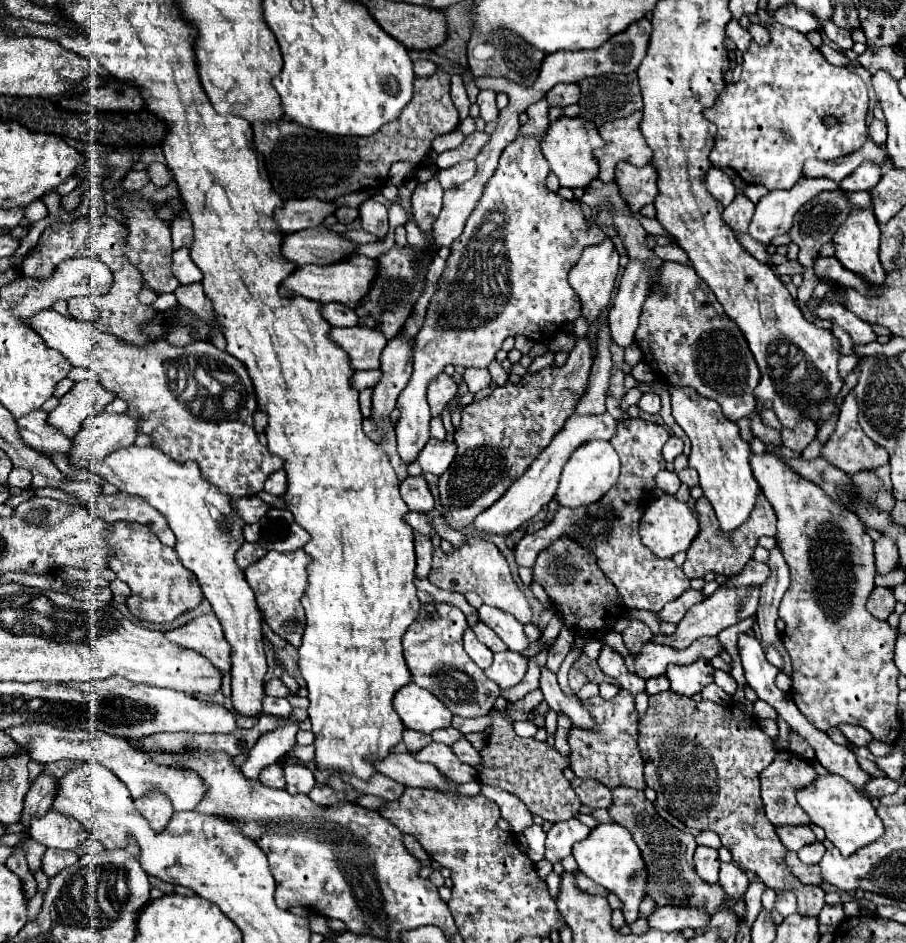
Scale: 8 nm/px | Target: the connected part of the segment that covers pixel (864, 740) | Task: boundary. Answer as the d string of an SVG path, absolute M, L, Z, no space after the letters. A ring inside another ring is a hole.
M843 724L839 726L839 730L847 736L847 740L855 746L867 746L873 742L873 736L869 736L869 732L861 726L849 726L849 724Z

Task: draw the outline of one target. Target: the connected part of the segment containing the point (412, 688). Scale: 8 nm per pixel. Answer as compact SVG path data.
M413 682L395 692L393 708L405 728L425 734L431 734L437 728L447 728L453 718L453 714L441 700L437 700L429 690L415 686Z

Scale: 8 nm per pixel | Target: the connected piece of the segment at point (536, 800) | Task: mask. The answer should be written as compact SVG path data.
M491 710L493 732L487 738L487 748L481 754L481 768L477 768L479 782L487 786L501 788L529 808L531 814L539 814L543 820L561 822L575 818L581 808L581 800L575 796L571 784L563 776L563 768L569 766L569 760L561 756L555 748L549 748L545 742L537 742L535 738L521 738L513 732L513 724L507 722L499 712Z

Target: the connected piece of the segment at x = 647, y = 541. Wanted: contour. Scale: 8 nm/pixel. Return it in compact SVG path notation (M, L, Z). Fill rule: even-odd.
M665 494L647 506L645 514L641 516L639 532L641 532L641 542L645 544L645 548L649 548L657 558L671 558L677 552L685 552L689 548L689 544L699 532L699 522L691 514L685 502L679 502L675 496Z

